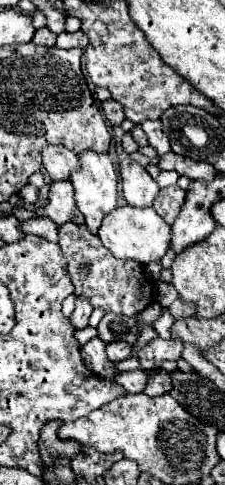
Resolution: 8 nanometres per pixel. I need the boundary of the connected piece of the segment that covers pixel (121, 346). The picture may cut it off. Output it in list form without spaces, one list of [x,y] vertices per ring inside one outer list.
[[[114,341],[106,345],[106,353],[110,361],[124,361],[126,357],[130,357],[130,345],[126,341]]]

